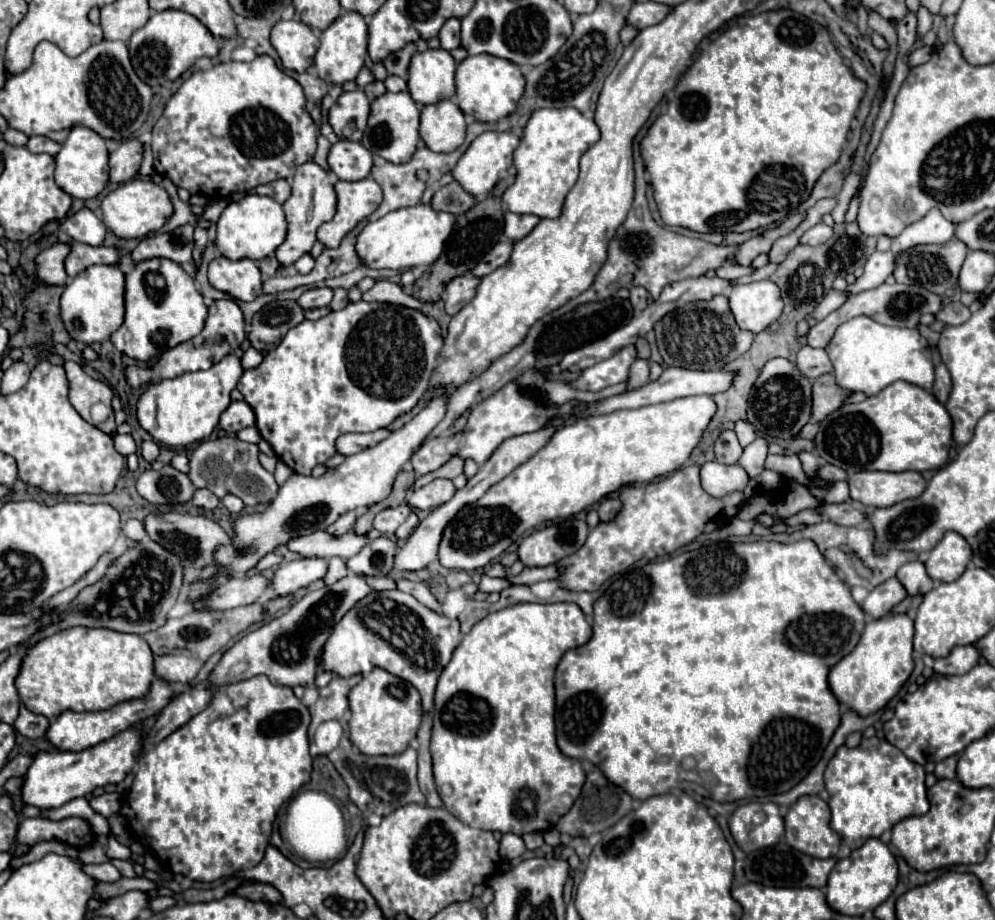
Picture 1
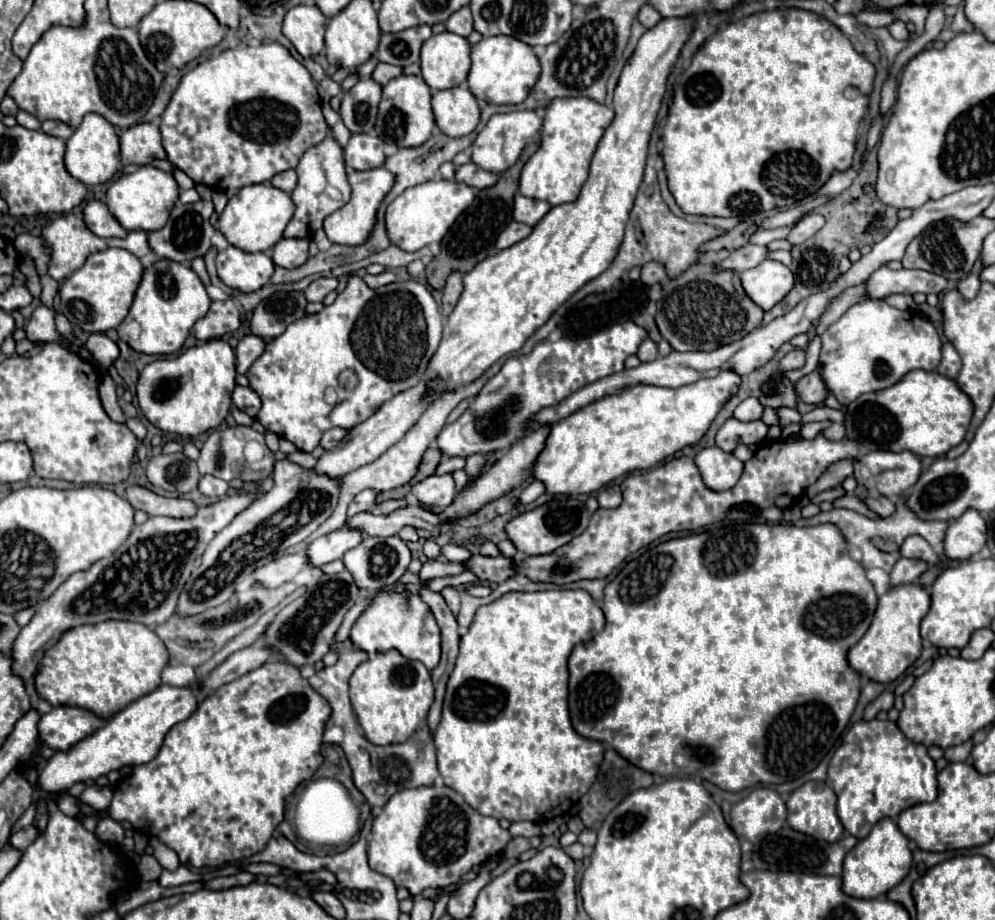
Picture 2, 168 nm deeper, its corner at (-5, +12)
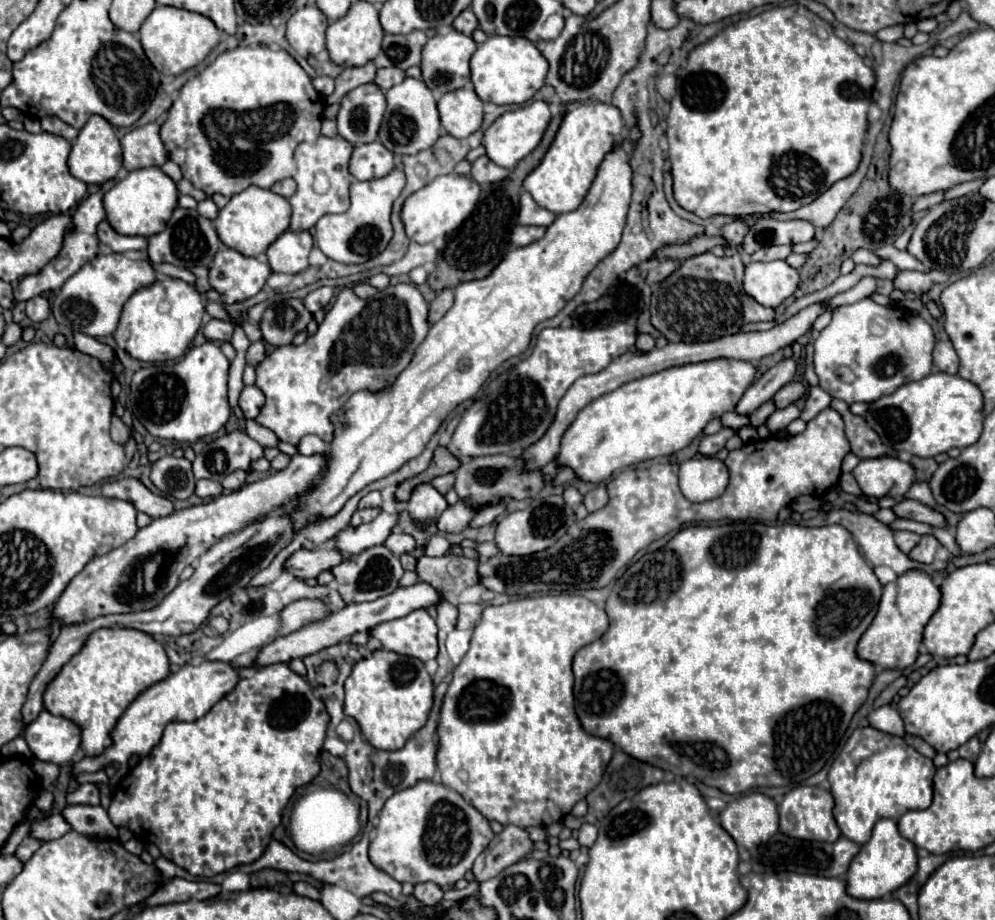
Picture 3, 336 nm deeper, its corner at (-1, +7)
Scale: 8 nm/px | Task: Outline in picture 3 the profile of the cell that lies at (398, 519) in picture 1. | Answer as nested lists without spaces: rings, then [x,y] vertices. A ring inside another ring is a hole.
[[[358,509],[358,511],[352,515],[350,525],[352,525],[352,527],[358,527],[360,523],[368,523],[368,521],[376,519],[378,513],[380,513],[380,509]]]

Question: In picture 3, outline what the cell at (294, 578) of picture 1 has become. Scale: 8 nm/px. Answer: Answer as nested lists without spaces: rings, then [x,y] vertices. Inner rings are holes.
[[[380,511],[380,515],[374,521],[364,523],[360,527],[346,527],[344,531],[340,531],[340,535],[336,537],[338,541],[336,547],[344,555],[356,555],[360,551],[366,551],[368,547],[382,545],[396,527],[396,523],[398,523],[398,513]]]

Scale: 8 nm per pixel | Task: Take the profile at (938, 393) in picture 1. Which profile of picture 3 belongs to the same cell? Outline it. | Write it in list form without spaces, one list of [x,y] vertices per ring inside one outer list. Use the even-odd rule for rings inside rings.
[[[938,341],[934,347],[934,365],[944,373],[958,373],[958,355],[950,341]]]

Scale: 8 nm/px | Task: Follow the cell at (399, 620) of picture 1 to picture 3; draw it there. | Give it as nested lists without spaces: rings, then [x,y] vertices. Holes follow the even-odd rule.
[[[424,609],[400,619],[392,619],[388,623],[380,623],[372,629],[372,637],[380,639],[384,649],[412,655],[420,661],[428,661],[438,655],[436,635],[436,621]]]

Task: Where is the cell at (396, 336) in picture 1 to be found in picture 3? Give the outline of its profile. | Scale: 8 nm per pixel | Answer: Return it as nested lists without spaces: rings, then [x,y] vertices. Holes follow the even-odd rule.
[[[398,283],[378,291],[372,299],[356,297],[350,287],[342,289],[316,335],[300,347],[278,347],[256,367],[256,385],[266,395],[266,405],[256,421],[292,445],[310,433],[326,443],[332,441],[328,415],[356,391],[388,387],[408,367],[414,349],[426,337],[430,327],[426,317],[428,303],[416,285]]]

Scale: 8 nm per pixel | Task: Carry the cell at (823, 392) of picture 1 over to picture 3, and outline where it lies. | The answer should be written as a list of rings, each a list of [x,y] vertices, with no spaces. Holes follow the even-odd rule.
[[[788,383],[788,385],[784,385],[784,387],[774,395],[774,405],[776,405],[778,409],[784,409],[784,407],[788,407],[790,403],[798,401],[804,393],[806,393],[806,385],[804,385],[804,383]]]

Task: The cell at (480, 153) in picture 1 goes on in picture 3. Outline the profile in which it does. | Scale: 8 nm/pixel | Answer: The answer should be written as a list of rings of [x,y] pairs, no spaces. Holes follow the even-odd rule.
[[[532,101],[530,105],[524,105],[516,111],[508,111],[502,117],[498,117],[486,131],[482,145],[486,147],[486,155],[500,167],[514,169],[518,161],[522,161],[528,153],[536,149],[536,145],[542,141],[542,135],[550,123],[550,107],[544,101]]]

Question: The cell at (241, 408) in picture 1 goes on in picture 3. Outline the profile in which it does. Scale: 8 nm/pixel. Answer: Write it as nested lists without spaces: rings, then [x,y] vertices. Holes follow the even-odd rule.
[[[254,385],[254,387],[244,387],[240,401],[238,401],[244,419],[256,419],[256,415],[260,413],[262,405],[264,405],[264,393]]]

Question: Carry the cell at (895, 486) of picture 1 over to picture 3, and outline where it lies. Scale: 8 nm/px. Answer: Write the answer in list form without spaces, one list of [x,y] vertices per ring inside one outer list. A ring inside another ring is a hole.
[[[876,457],[862,459],[852,475],[866,495],[904,497],[912,485],[914,469],[900,457]]]

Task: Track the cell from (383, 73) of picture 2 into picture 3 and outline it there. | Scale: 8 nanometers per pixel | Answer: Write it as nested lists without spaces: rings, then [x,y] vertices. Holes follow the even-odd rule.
[[[392,65],[392,67],[378,69],[374,83],[376,83],[376,85],[382,89],[382,91],[388,91],[390,87],[394,87],[394,85],[402,83],[404,79],[406,79],[406,73],[404,73],[402,69],[398,69],[396,65]]]

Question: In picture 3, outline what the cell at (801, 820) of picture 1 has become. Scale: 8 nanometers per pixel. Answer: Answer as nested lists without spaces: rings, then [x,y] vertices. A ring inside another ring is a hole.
[[[796,787],[784,795],[784,801],[778,805],[780,815],[780,831],[794,839],[806,839],[806,841],[828,841],[834,843],[840,837],[840,829],[832,815],[834,799],[832,793],[822,787]]]

